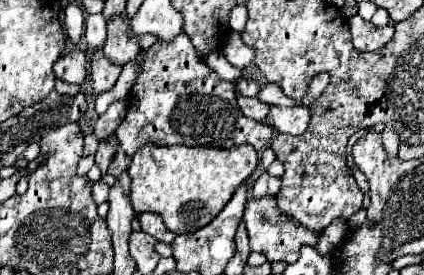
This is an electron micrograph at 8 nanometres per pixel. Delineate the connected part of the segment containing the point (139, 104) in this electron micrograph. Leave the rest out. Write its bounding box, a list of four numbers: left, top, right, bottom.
[108,34,272,176]

